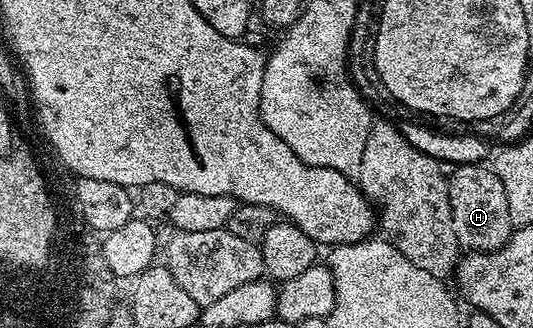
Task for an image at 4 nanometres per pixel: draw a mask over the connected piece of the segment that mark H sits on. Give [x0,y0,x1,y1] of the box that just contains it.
[448,163,515,252]

